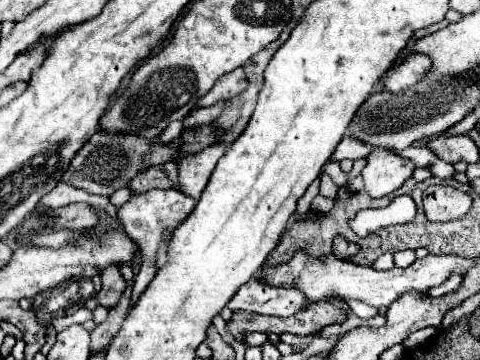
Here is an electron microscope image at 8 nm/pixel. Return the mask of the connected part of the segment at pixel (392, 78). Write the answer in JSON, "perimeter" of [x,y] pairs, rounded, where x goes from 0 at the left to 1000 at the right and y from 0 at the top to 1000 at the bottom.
{"perimeter":[[[883,150],[850,156],[829,183],[817,183],[792,217],[792,233],[813,256],[829,256],[829,250],[854,244],[867,228],[875,228],[883,217],[883,206],[892,200],[892,189],[896,189],[896,161],[892,156],[883,156]]]}

